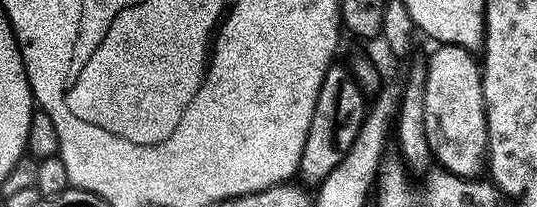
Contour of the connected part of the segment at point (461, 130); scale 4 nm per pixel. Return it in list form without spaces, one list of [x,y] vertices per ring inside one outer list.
[[[439,45],[438,51],[428,58],[429,70],[426,84],[426,132],[427,142],[433,161],[451,175],[467,180],[483,173],[488,162],[488,143],[486,140],[486,105],[482,95],[482,72],[479,63],[474,63],[475,55],[458,46]]]

